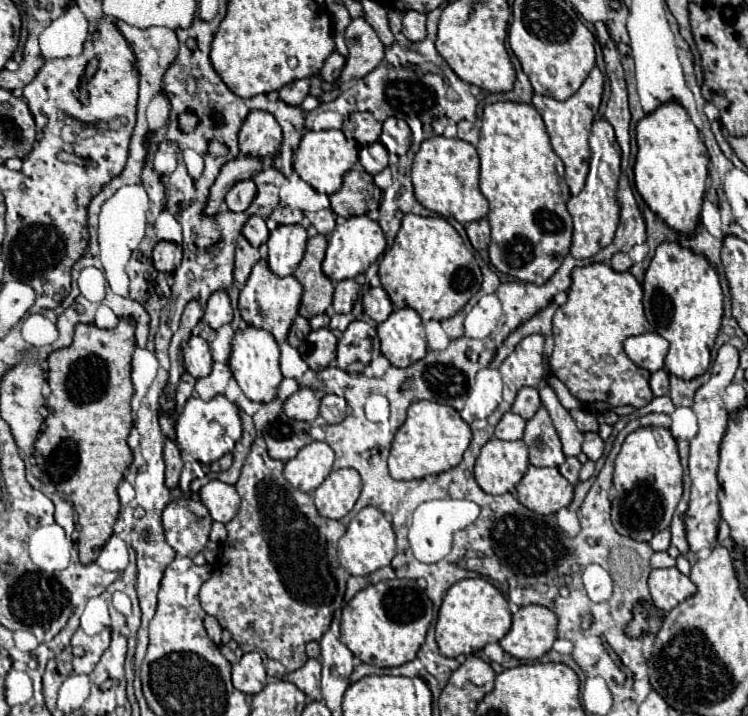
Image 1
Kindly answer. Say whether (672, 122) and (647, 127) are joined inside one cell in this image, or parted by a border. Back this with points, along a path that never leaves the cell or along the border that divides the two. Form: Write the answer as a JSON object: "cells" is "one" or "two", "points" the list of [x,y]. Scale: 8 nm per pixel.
{"cells":"one","points":[[665,131]]}

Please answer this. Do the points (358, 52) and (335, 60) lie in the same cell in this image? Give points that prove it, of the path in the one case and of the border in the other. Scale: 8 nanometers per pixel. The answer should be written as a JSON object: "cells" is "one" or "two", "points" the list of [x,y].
{"cells":"two","points":[[319,81],[323,80],[329,83],[334,83],[335,81],[338,81],[346,63],[346,56]]}

